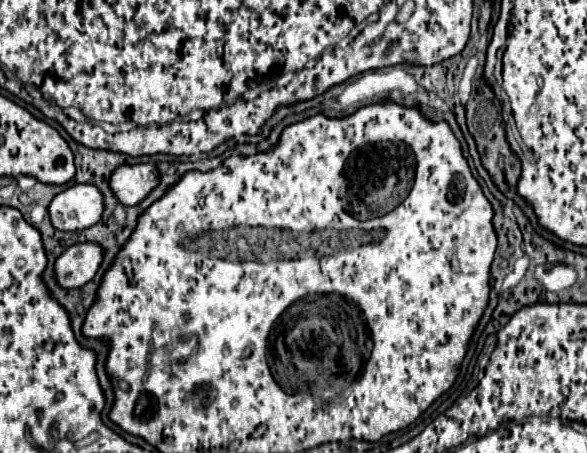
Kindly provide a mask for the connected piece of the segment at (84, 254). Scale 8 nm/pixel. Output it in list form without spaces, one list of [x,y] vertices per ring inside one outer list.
[[[84,242],[70,246],[58,260],[56,260],[56,280],[64,288],[80,288],[86,282],[90,282],[100,264],[102,264],[104,252],[100,244]]]

